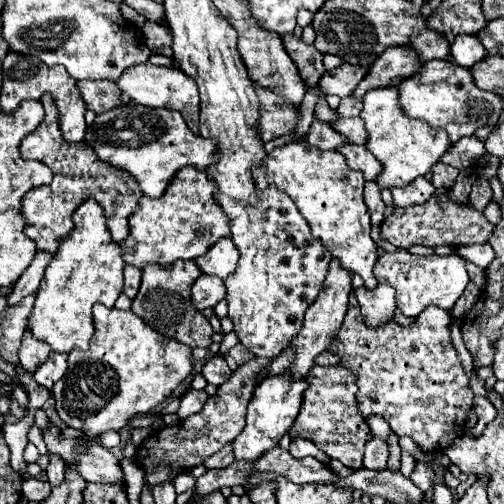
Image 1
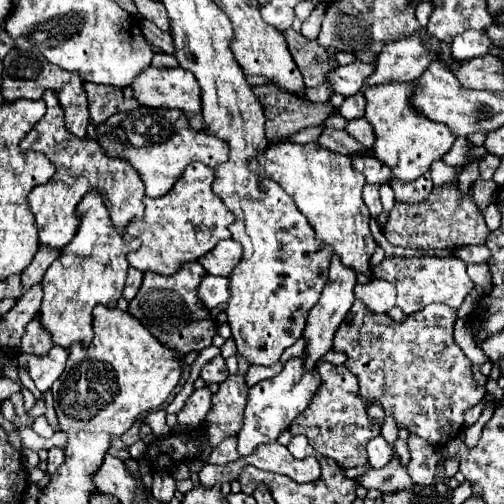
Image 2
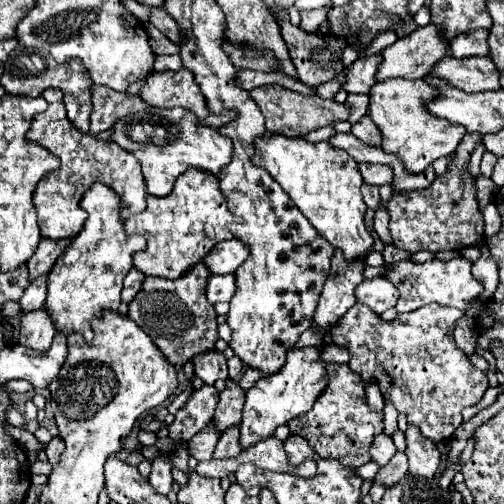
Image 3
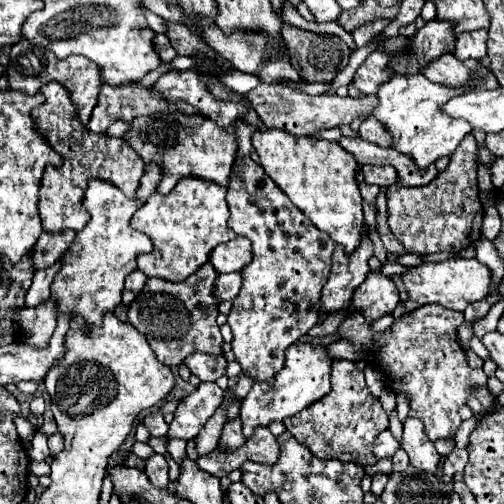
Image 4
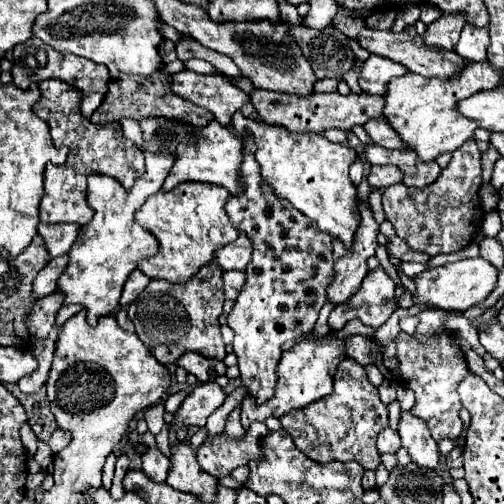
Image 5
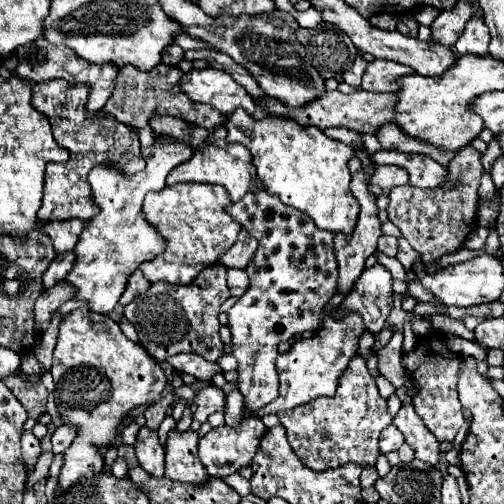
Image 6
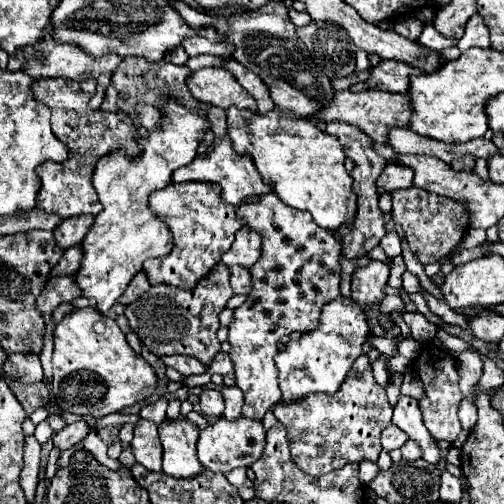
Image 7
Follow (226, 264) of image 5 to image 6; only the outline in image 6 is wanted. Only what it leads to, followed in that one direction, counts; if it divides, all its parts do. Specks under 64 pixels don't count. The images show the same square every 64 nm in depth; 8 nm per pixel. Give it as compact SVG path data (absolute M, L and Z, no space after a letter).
M244 228L238 234L238 240L232 248L228 248L224 252L224 256L220 258L220 264L224 264L226 268L246 268L250 264L250 260L254 258L254 252L258 248L258 242L254 236L250 236Z

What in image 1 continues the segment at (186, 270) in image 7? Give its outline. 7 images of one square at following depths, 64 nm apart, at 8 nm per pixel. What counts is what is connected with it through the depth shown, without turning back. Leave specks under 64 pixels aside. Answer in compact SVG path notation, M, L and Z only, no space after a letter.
M184 168L174 176L172 184L168 186L168 192L164 192L162 198L156 198L156 200L146 196L140 198L140 210L130 216L130 234L122 242L122 246L134 246L134 252L130 256L124 256L124 262L136 268L144 268L146 264L170 266L176 260L194 260L202 256L204 252L208 252L208 248L212 248L216 240L228 238L228 236L230 236L228 216L220 208L220 204L216 204L214 200L214 180L204 170Z

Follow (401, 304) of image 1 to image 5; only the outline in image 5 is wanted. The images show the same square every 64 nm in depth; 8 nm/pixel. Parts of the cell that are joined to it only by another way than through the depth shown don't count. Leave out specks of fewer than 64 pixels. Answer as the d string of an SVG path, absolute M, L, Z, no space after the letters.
M478 256L478 258L458 260L452 264L444 264L440 268L426 270L414 280L418 286L418 290L414 294L414 304L430 302L430 304L444 308L444 310L462 310L464 312L470 306L484 302L492 294L492 290L496 288L496 282L498 282L498 268Z

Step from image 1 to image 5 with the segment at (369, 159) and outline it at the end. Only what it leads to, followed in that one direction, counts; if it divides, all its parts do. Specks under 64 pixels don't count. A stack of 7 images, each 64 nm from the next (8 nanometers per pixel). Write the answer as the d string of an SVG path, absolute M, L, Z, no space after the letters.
M372 166L368 184L374 188L386 188L386 186L402 182L402 178L404 178L404 174L396 166Z

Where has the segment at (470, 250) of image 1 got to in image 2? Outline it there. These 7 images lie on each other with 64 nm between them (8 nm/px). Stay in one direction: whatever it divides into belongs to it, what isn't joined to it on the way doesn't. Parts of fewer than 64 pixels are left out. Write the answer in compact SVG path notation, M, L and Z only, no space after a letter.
M484 244L482 246L464 246L464 248L456 250L456 256L468 264L480 264L480 262L488 262L490 250Z

